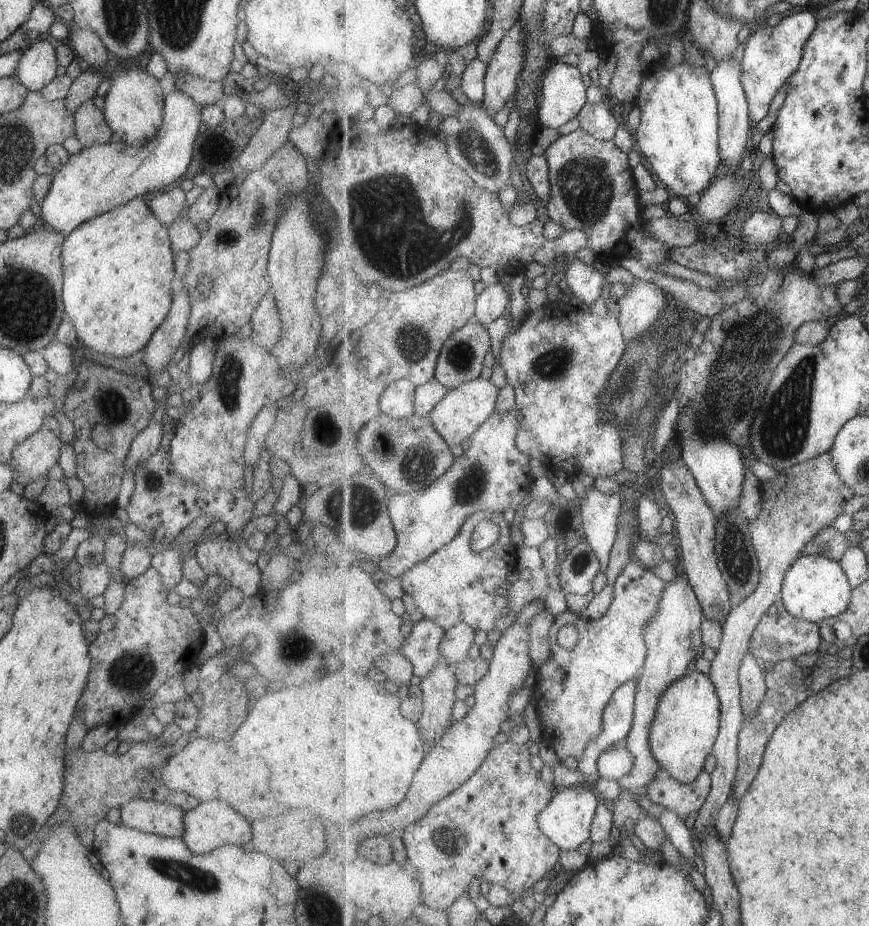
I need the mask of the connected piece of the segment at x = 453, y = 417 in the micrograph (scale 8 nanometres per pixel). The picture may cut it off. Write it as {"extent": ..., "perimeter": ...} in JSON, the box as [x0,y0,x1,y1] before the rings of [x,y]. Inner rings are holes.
{"extent":[430,377,501,446],"perimeter":[[[480,377],[451,390],[430,416],[450,446],[462,445],[464,440],[470,440],[473,434],[478,432],[478,429],[482,428],[482,425],[497,412],[500,395],[501,391],[498,390],[498,386],[494,382]]]}

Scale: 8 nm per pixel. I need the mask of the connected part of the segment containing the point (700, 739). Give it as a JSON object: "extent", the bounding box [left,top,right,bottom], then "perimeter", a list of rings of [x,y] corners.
{"extent":[651,669,723,784],"perimeter":[[[692,669],[683,679],[671,685],[660,703],[651,730],[654,754],[664,772],[684,784],[692,784],[705,771],[708,756],[715,752],[721,734],[723,706],[717,685],[710,674]]]}

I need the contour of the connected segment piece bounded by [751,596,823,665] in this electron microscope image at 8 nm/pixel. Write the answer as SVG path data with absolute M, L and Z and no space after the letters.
M782 596L770 607L770 610L762 618L751 642L754 655L760 661L774 662L778 664L786 659L796 659L808 652L818 653L822 644L822 631L818 623L796 618L787 607Z

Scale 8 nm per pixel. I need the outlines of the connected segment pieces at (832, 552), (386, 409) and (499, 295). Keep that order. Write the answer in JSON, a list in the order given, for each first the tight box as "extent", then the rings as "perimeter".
[{"extent":[801,526,850,562],"perimeter":[[[828,526],[812,539],[812,542],[802,551],[801,556],[824,555],[841,562],[850,547],[845,533],[842,534],[838,532],[838,528]]]},{"extent":[381,379,417,419],"perimeter":[[[400,379],[398,384],[390,385],[386,396],[382,397],[381,412],[393,416],[395,419],[410,418],[417,414],[417,388],[415,382]]]},{"extent":[476,283,510,326],"perimeter":[[[504,283],[490,285],[478,296],[476,320],[486,326],[492,324],[506,314],[510,302],[510,292]]]}]

